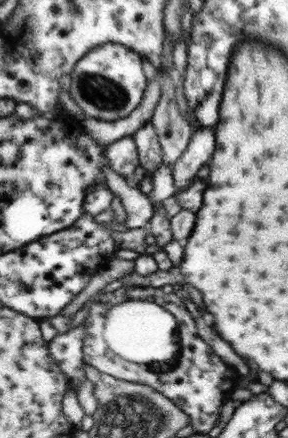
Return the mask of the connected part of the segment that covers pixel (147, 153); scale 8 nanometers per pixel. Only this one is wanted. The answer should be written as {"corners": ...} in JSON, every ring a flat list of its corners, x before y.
{"corners":[[148,121,132,137,136,141,145,175,152,178,154,172,160,170,159,166,165,164,163,162,163,148,156,127,152,121]]}

